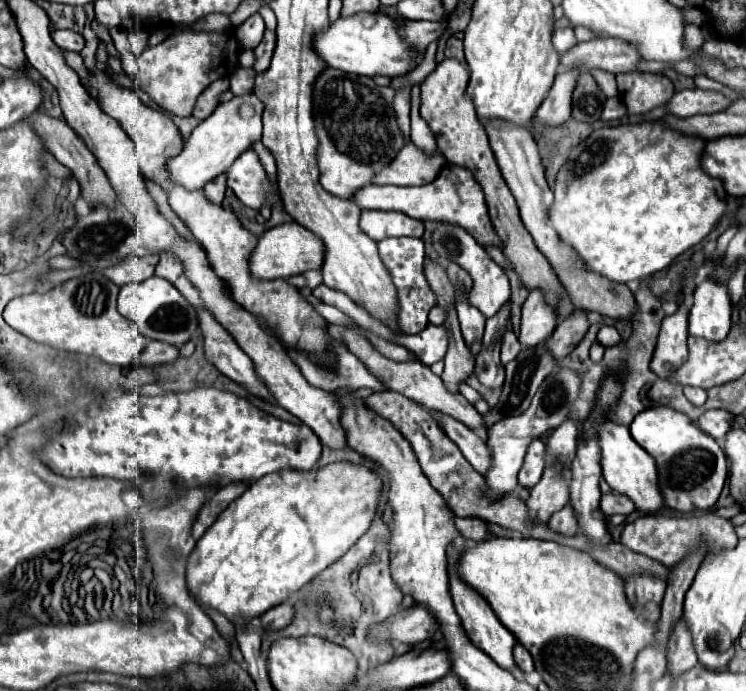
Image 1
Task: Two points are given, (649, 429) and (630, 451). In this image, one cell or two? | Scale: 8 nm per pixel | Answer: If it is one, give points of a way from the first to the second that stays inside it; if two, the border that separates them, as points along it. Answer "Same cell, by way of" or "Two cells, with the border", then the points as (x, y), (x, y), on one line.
Two cells, with the border (629, 427), (634, 441), (655, 459), (659, 490), (663, 495), (665, 506)

